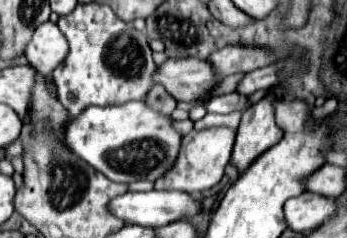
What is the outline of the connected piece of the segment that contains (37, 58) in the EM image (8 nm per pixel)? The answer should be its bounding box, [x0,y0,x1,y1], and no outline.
[24,21,66,75]

